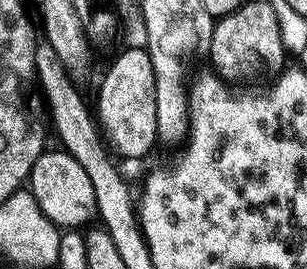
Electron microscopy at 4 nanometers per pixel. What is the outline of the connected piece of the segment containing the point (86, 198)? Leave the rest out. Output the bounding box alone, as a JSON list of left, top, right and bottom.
[27,149,97,228]

